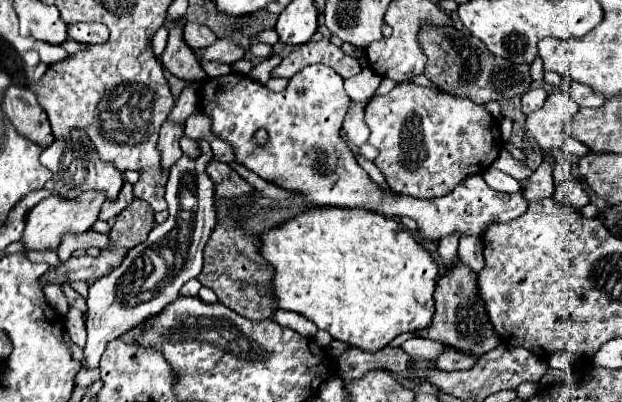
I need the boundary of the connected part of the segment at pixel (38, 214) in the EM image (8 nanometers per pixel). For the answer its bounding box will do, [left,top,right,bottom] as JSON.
[21,191,105,253]

